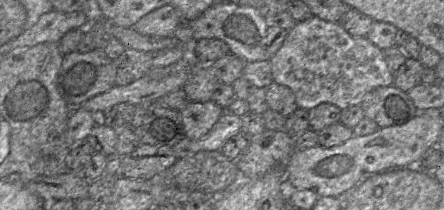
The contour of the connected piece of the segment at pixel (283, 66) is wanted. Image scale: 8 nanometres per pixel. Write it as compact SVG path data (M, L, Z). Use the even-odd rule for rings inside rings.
M316 16L297 22L286 33L283 44L269 59L272 81L289 88L298 108L310 110L329 103L341 110L360 105L365 94L394 82L394 73L388 69L383 51L366 37L351 36L340 23L322 20Z

